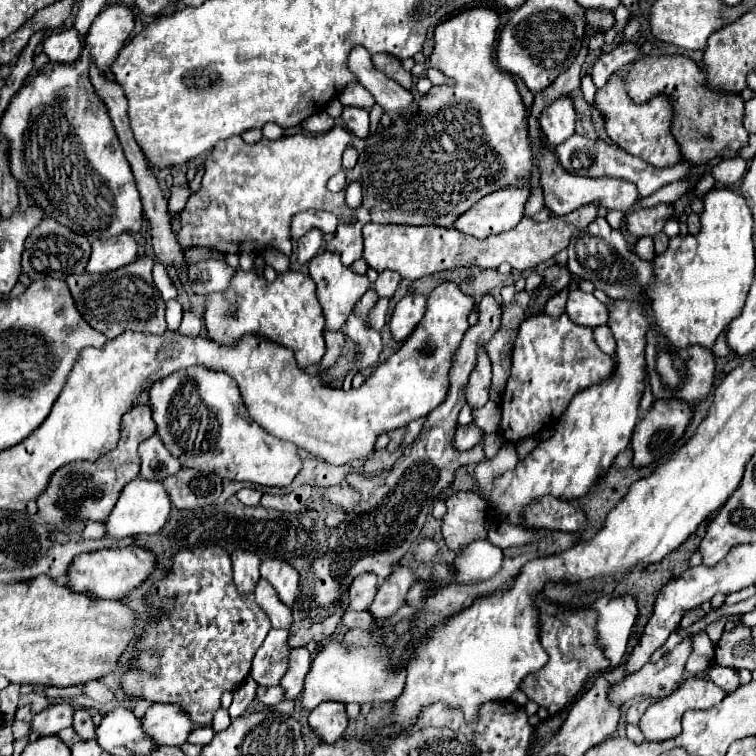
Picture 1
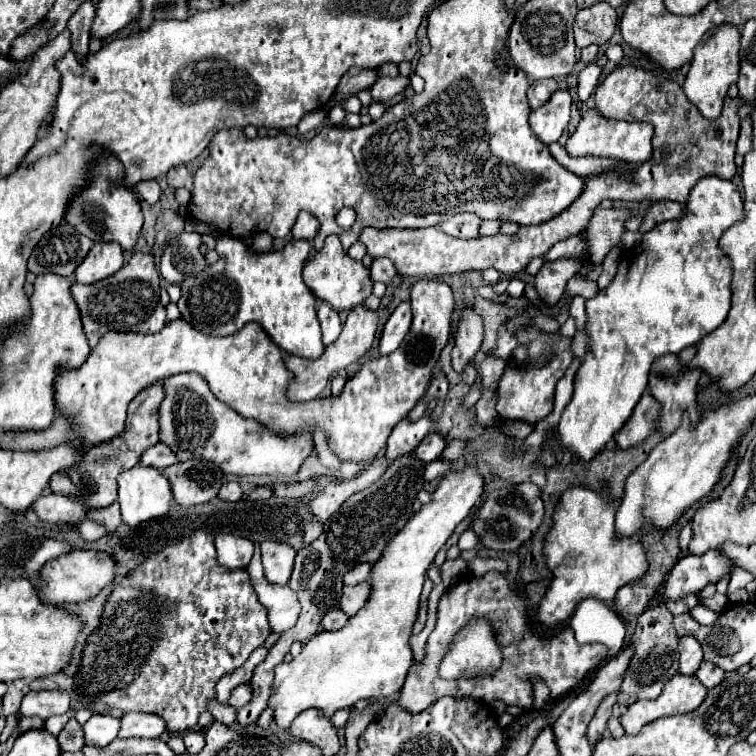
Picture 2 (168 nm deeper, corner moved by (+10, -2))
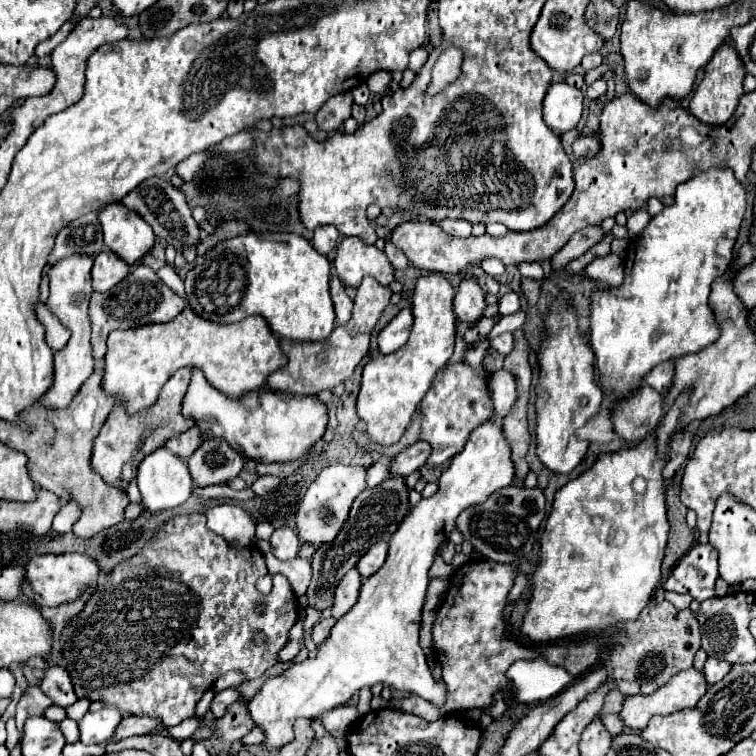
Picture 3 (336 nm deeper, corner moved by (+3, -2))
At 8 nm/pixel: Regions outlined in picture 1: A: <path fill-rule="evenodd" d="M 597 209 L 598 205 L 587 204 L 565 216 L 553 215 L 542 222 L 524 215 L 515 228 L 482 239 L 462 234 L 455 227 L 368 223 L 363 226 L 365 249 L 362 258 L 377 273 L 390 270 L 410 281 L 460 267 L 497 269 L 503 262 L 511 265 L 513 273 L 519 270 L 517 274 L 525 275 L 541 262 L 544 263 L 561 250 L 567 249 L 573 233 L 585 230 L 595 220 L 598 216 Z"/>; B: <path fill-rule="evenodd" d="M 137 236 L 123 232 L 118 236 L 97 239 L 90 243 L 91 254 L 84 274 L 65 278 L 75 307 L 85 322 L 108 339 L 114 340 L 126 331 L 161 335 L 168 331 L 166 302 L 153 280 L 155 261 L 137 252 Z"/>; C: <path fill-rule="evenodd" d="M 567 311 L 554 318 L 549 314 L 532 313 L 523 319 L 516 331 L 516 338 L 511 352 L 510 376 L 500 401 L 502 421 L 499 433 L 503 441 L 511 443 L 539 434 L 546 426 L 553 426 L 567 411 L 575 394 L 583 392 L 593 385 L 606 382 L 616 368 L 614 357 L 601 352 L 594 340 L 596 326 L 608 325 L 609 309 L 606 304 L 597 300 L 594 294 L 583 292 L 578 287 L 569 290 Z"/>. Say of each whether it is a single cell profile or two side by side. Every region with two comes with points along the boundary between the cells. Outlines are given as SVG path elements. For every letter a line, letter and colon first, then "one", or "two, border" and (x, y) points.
A: one
B: two, border (140, 255), (111, 271), (103, 273), (90, 273), (86, 271)
C: two, border (565, 313), (572, 321), (593, 329)

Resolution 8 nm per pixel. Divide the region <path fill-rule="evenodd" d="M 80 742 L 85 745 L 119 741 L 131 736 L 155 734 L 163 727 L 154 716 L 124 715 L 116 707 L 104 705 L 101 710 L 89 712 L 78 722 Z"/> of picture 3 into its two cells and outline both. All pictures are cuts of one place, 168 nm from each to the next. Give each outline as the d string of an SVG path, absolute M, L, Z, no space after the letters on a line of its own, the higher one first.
M104 705L101 710L89 712L78 722L80 742L85 745L112 741L123 714L116 707Z
M124 715L116 729L112 741L119 741L131 736L143 736L155 734L163 727L162 721L154 716L147 715Z

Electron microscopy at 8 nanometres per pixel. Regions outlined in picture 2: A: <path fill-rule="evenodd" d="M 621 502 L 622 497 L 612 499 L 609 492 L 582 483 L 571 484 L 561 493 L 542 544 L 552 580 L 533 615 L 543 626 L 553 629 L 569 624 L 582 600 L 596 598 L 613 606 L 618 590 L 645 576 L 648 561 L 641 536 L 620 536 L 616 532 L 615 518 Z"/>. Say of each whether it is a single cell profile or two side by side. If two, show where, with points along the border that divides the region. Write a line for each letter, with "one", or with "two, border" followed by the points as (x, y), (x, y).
A: one

